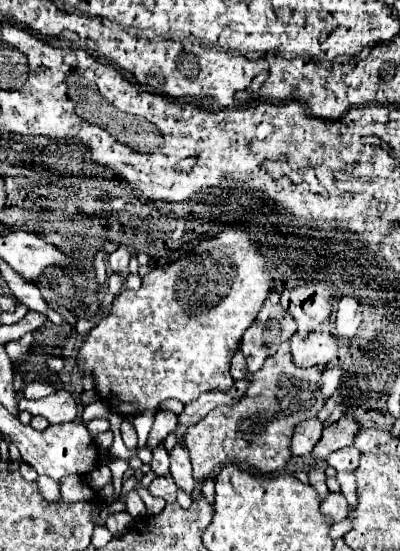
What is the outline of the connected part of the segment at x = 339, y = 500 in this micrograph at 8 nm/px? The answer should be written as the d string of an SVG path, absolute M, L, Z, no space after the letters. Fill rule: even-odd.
M330 493L322 501L320 507L322 507L324 515L328 515L334 521L342 521L346 517L346 513L348 513L348 503L346 503L346 497L342 493Z

